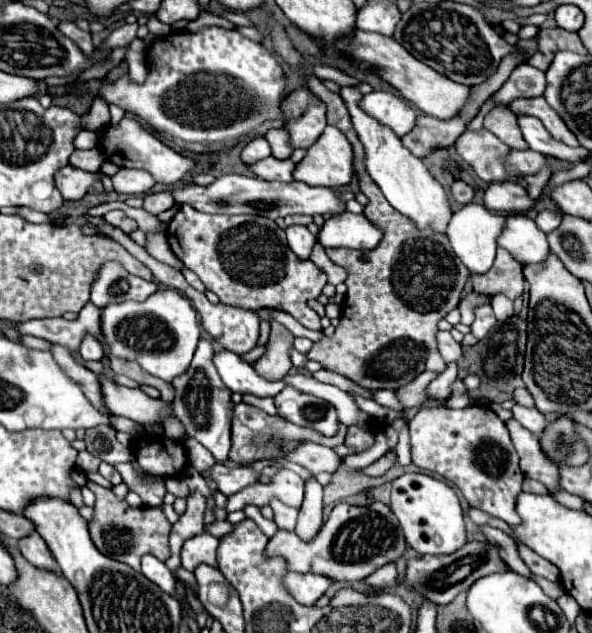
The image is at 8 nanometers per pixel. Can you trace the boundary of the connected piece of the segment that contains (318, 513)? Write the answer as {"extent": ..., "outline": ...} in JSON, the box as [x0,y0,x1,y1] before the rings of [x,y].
{"extent":[296,476,324,540],"outline":[[[310,476],[304,480],[304,502],[298,514],[298,524],[296,524],[296,534],[300,538],[308,540],[316,530],[322,526],[322,498],[324,498],[324,486],[316,480],[316,476]]]}

